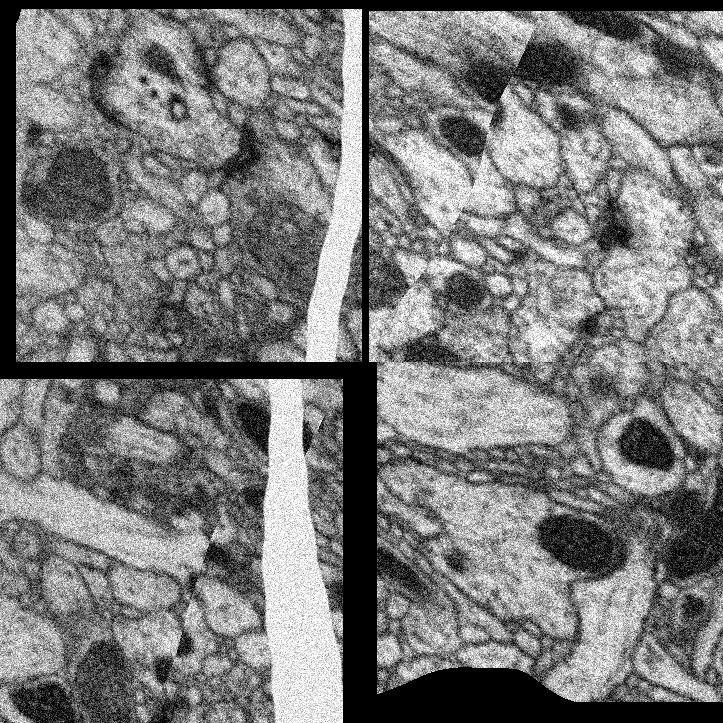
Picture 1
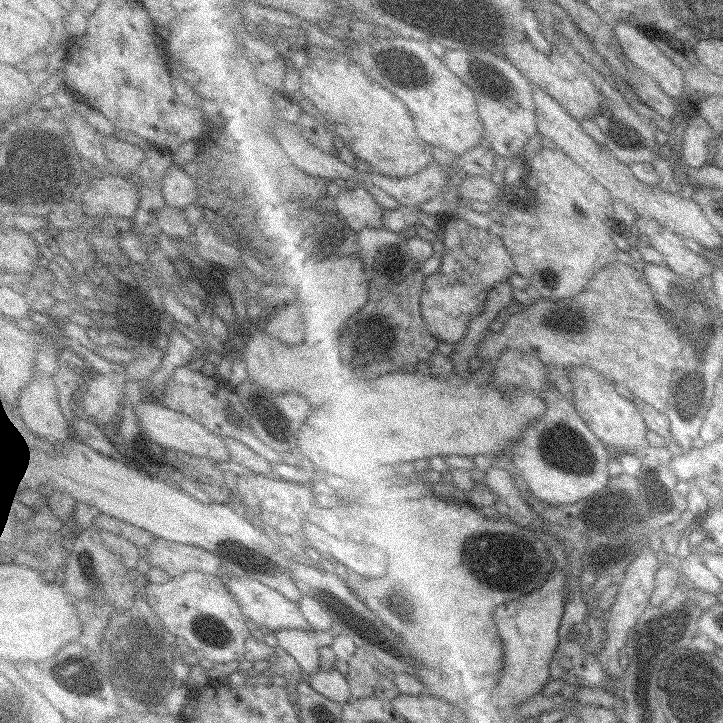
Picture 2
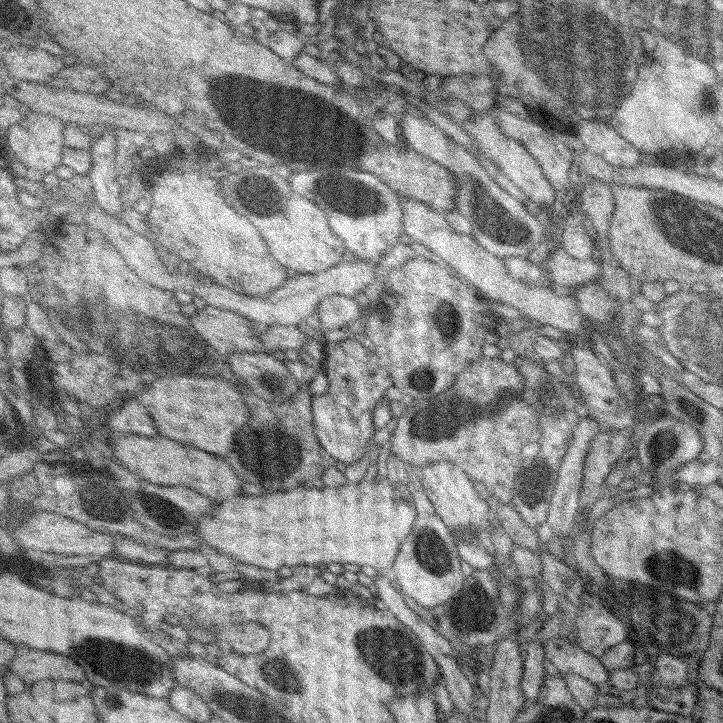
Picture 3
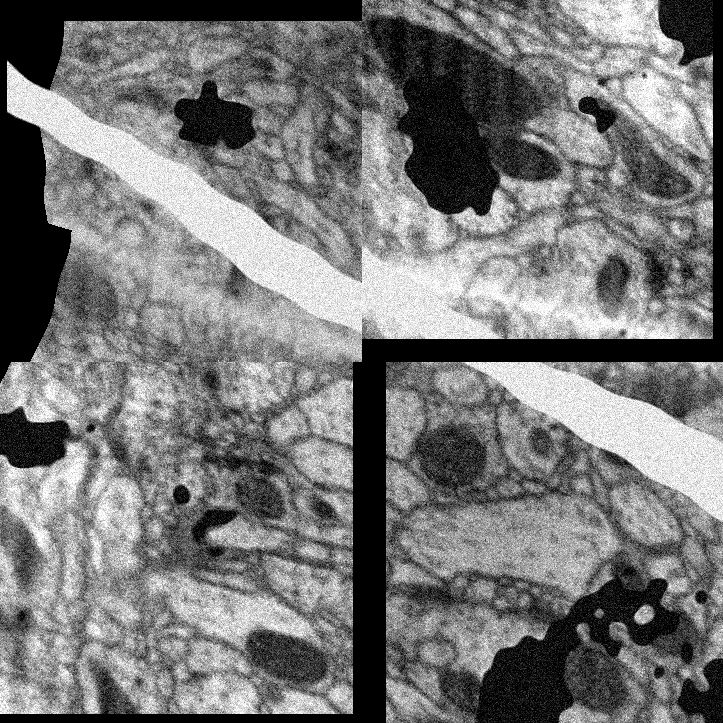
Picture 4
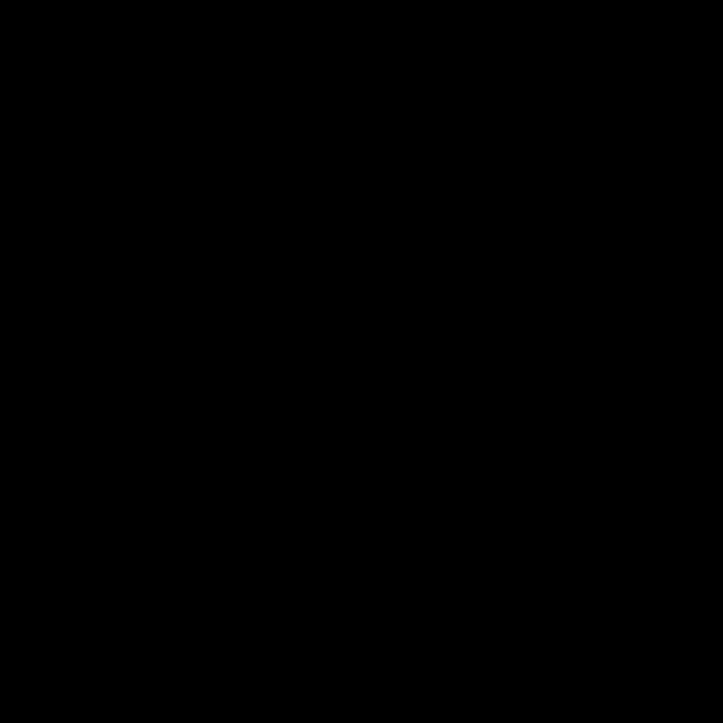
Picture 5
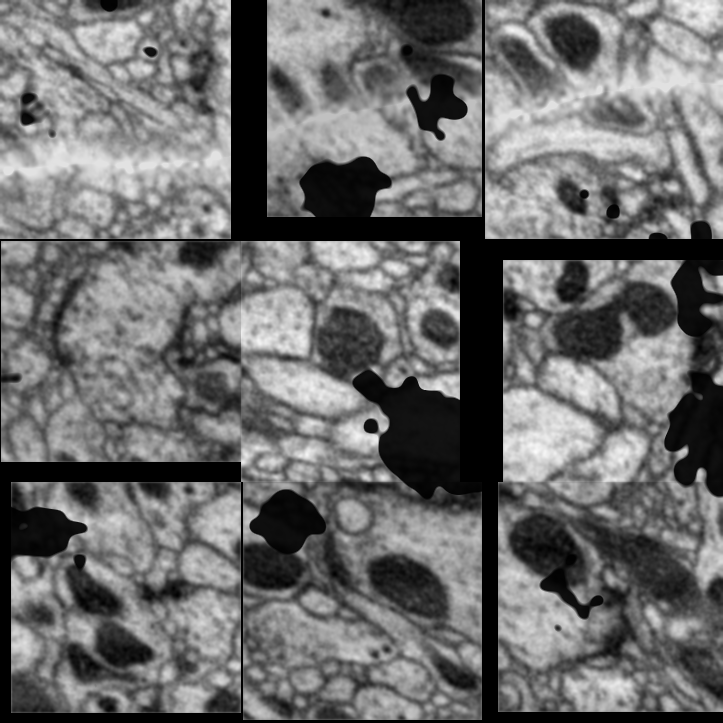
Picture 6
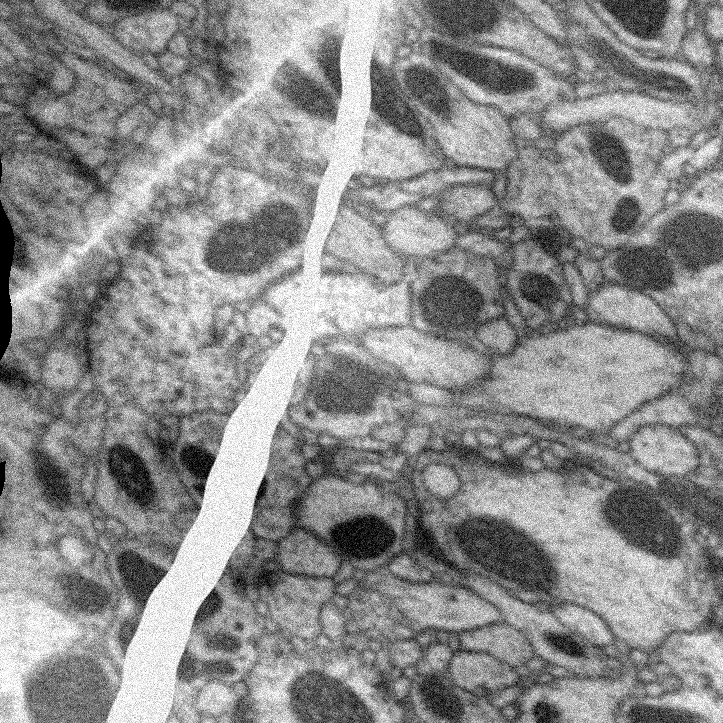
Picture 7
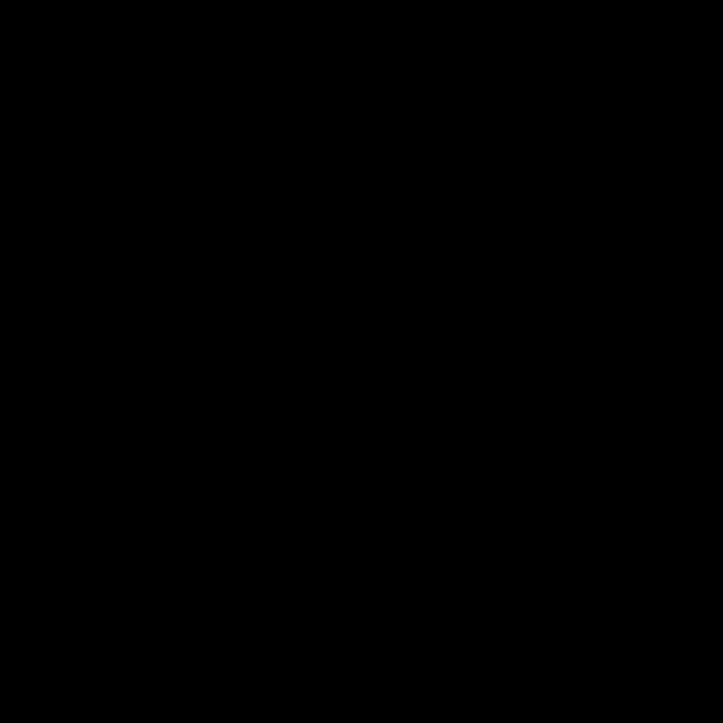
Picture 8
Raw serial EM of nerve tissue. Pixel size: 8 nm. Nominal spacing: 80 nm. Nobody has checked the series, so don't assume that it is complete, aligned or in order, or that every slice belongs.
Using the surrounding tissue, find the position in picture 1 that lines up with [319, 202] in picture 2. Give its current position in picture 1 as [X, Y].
[377, 255]

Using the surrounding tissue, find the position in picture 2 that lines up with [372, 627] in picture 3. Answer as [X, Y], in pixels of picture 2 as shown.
[485, 533]

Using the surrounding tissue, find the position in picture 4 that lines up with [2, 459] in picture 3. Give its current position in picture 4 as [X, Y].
[169, 451]

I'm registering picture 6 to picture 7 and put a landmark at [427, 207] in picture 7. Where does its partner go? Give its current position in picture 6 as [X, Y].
[406, 206]

